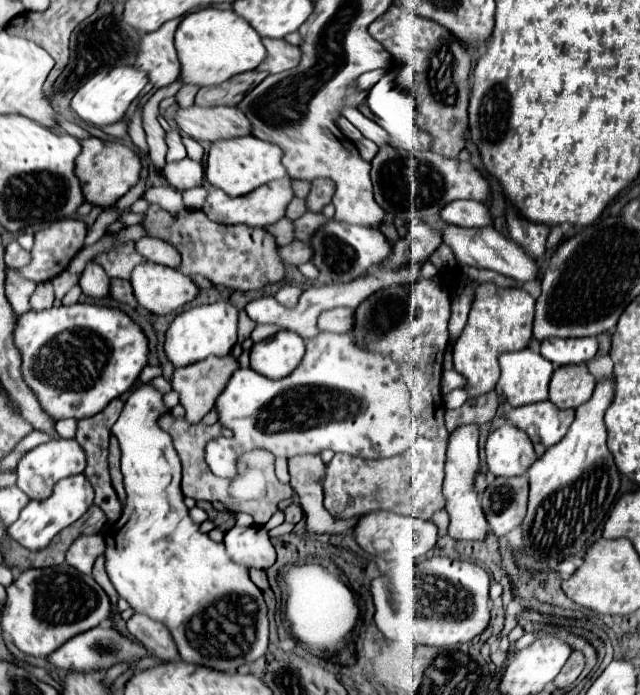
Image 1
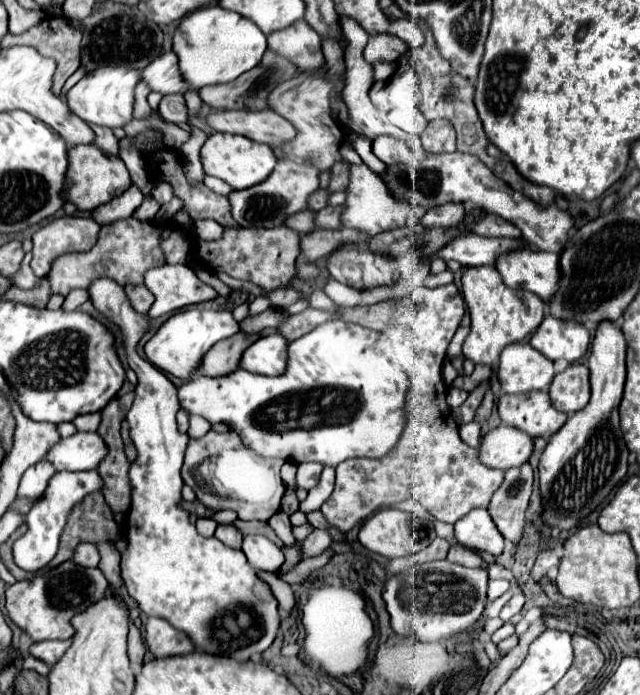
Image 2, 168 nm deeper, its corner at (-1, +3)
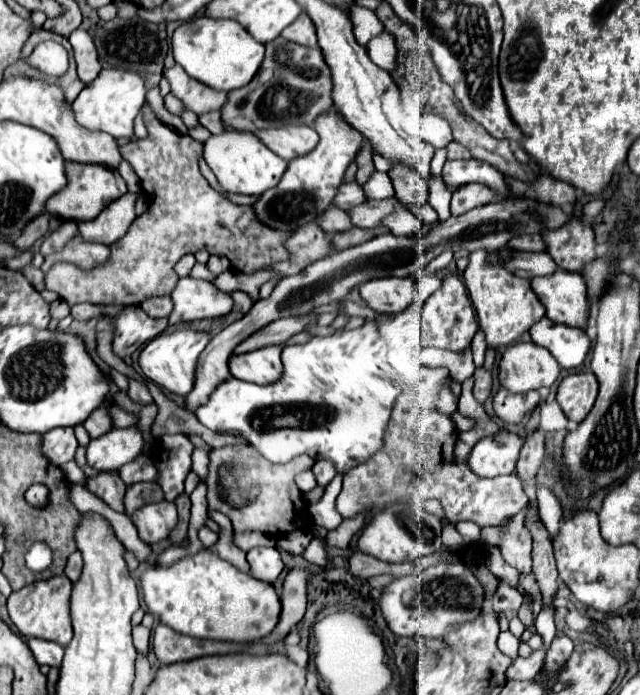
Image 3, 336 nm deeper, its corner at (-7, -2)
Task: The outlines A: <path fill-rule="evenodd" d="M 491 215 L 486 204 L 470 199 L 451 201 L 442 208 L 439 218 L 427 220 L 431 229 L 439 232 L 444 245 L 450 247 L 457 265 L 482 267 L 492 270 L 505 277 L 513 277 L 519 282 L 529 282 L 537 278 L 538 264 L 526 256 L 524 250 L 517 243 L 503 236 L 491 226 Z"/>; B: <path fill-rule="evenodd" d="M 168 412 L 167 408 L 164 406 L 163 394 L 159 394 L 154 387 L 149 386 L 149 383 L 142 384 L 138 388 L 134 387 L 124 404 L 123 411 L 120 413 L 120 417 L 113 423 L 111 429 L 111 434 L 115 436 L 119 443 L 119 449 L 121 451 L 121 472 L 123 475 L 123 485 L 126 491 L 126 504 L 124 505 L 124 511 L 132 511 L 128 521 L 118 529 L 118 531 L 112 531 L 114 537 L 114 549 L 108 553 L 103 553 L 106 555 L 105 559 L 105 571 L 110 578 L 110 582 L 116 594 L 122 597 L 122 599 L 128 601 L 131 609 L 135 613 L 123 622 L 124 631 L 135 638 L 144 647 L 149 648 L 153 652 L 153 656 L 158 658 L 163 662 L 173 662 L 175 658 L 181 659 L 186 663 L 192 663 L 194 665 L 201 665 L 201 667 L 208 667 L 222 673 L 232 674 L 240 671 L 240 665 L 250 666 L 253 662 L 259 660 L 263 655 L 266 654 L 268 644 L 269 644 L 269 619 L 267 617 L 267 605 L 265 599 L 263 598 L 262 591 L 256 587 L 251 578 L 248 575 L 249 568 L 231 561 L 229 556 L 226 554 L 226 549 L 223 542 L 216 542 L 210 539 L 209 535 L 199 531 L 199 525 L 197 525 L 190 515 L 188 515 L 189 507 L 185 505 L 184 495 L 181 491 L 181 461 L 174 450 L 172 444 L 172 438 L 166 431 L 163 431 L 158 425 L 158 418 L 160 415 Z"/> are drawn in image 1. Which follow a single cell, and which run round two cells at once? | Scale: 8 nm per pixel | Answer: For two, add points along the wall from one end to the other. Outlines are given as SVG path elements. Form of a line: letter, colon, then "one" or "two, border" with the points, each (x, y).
A: two, border (439, 218), (452, 224), (468, 227), (490, 226)
B: two, border (135, 613), (142, 612), (158, 620), (168, 629), (178, 657)

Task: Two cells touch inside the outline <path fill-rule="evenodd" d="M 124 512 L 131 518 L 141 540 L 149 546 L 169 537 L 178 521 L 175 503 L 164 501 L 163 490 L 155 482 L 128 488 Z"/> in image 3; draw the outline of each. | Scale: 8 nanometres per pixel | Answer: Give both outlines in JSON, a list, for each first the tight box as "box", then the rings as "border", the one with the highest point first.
[{"box":[124,482,164,517],"border":[[[142,482],[126,490],[124,512],[131,517],[135,511],[147,504],[164,500],[163,490],[155,482]]]},{"box":[130,500,177,546],"border":[[[162,500],[141,507],[130,518],[141,540],[150,546],[169,537],[177,525],[177,514],[174,502]]]}]

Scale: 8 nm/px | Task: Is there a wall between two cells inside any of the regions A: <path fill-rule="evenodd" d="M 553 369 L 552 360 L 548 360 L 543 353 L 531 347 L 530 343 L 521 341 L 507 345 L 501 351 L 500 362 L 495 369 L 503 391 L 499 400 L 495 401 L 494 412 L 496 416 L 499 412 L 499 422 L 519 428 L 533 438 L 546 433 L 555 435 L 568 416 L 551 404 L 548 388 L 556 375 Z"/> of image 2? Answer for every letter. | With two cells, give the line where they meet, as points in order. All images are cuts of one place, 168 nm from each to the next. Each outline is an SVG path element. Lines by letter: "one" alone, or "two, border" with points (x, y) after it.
A: two, border (547, 390), (525, 391), (503, 393)

